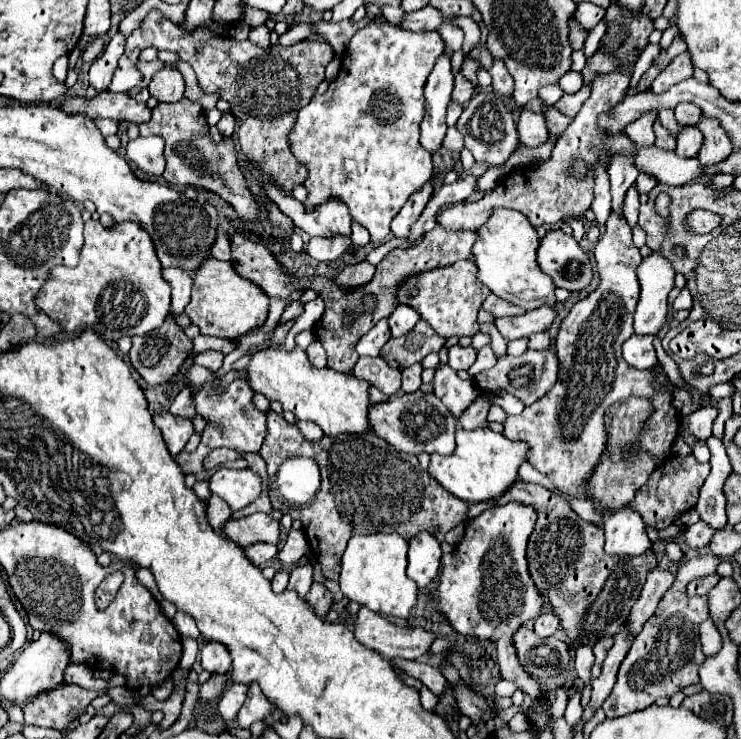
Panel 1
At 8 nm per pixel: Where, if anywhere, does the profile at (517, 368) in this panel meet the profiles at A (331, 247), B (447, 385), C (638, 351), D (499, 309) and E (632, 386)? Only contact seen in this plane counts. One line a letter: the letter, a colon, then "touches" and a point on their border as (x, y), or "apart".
A: apart
B: touches (477, 385)
C: apart
D: apart
E: touches (552, 386)

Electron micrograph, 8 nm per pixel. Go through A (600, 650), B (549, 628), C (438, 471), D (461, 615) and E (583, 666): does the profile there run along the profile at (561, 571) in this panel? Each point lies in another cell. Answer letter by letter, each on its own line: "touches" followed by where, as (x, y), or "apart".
A: touches (600, 638)
B: touches (557, 618)
C: touches (497, 497)
D: touches (527, 541)
E: touches (584, 644)

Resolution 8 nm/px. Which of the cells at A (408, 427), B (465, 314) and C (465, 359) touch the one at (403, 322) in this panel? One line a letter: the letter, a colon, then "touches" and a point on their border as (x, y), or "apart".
A: apart
B: touches (412, 307)
C: apart

